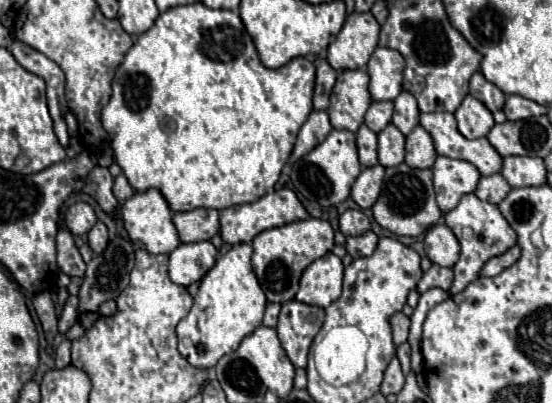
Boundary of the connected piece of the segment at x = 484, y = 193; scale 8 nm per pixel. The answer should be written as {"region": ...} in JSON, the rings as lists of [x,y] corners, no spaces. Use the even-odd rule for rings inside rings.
{"region":[[[491,174],[491,176],[483,176],[479,180],[479,184],[475,188],[475,196],[479,200],[499,204],[507,196],[509,190],[511,190],[511,186],[507,184],[507,180],[501,174]]]}

